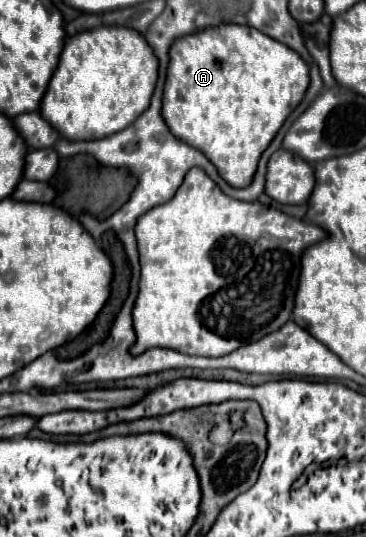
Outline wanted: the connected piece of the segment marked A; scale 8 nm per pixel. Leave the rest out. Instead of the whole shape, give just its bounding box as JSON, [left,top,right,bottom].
[162,25,310,187]

